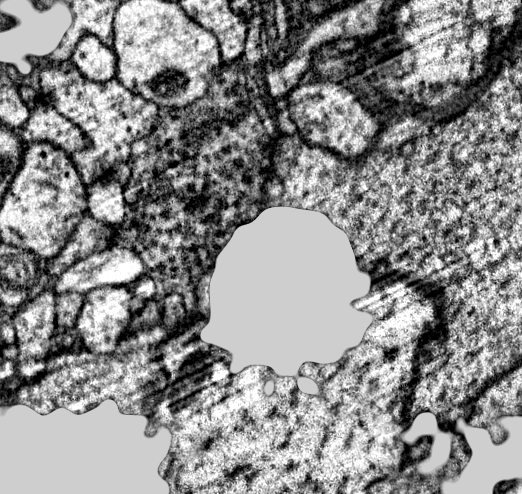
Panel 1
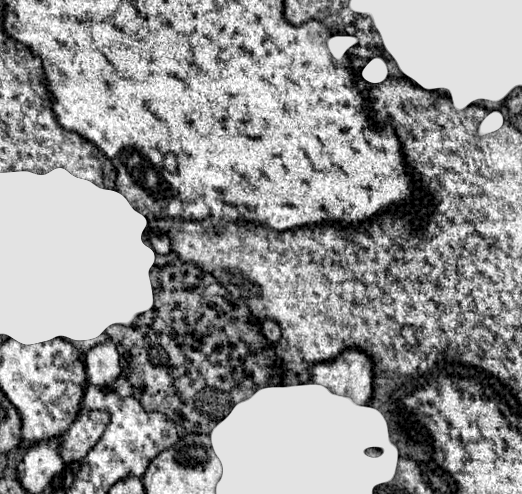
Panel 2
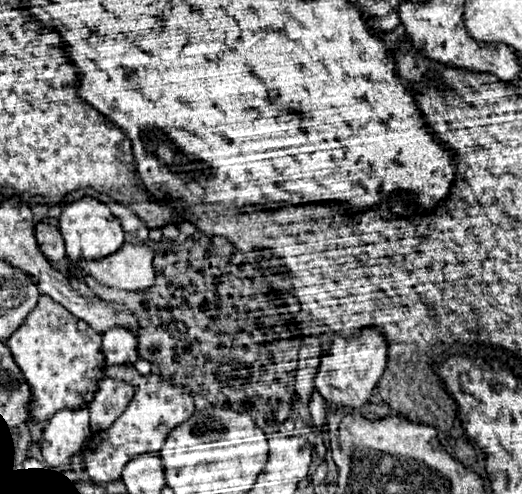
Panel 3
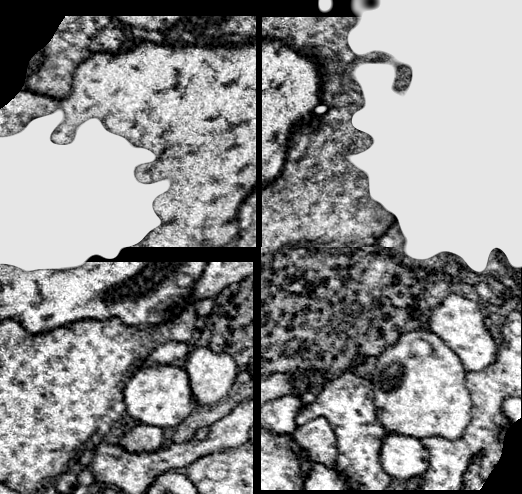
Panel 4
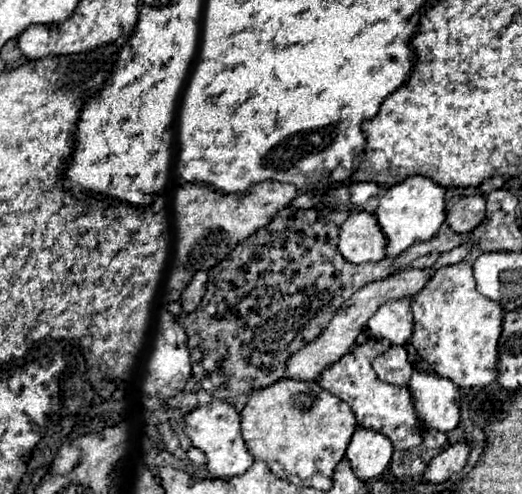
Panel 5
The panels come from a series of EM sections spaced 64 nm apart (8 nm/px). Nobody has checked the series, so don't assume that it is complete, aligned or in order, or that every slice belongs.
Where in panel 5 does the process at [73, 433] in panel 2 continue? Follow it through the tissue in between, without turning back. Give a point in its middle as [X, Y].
[393, 367]

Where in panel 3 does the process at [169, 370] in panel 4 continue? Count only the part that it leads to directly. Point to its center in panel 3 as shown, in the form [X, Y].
[91, 231]

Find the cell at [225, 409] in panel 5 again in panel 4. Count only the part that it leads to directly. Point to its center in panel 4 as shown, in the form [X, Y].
[460, 323]

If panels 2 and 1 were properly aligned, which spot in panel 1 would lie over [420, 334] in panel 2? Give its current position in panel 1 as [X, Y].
[420, 145]

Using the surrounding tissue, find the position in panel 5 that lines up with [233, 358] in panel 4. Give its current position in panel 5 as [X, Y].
[344, 252]

